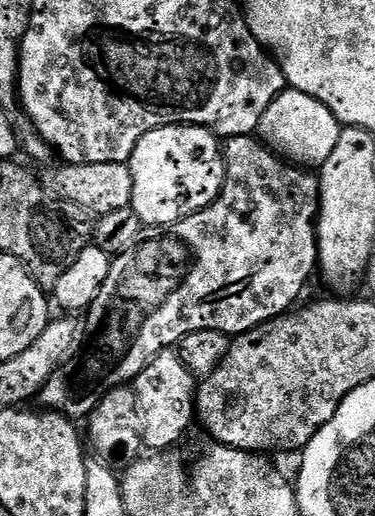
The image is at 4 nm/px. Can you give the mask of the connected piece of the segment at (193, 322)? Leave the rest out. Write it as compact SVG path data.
M253 135L231 136L225 141L224 155L226 157L226 181L222 187L222 193L215 198L214 203L207 208L201 208L196 214L185 216L174 224L165 226L150 226L145 229L144 235L132 250L113 257L108 270L108 278L104 278L104 286L100 286L100 294L91 302L88 309L88 317L94 324L102 324L102 333L98 341L87 352L79 351L69 362L57 368L48 378L48 382L40 393L41 407L52 412L61 412L63 416L71 418L89 417L94 408L106 397L106 393L112 388L120 388L129 385L137 376L151 364L155 358L163 352L170 350L183 340L188 334L196 330L216 330L223 332L231 338L241 336L243 332L250 332L271 320L277 320L279 316L291 311L295 307L294 299L306 288L310 275L315 275L318 268L318 176L309 176L305 167L291 164L281 156L270 151L261 139Z

